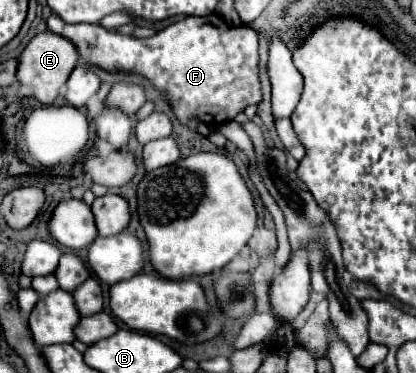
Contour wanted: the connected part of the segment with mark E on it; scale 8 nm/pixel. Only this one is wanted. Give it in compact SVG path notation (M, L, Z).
M45 31L45 33L35 35L23 49L19 57L19 67L17 67L17 79L19 83L33 87L33 97L37 101L53 103L55 97L59 95L59 89L67 83L71 71L77 67L79 61L81 61L79 51L69 39L55 35L51 31Z

